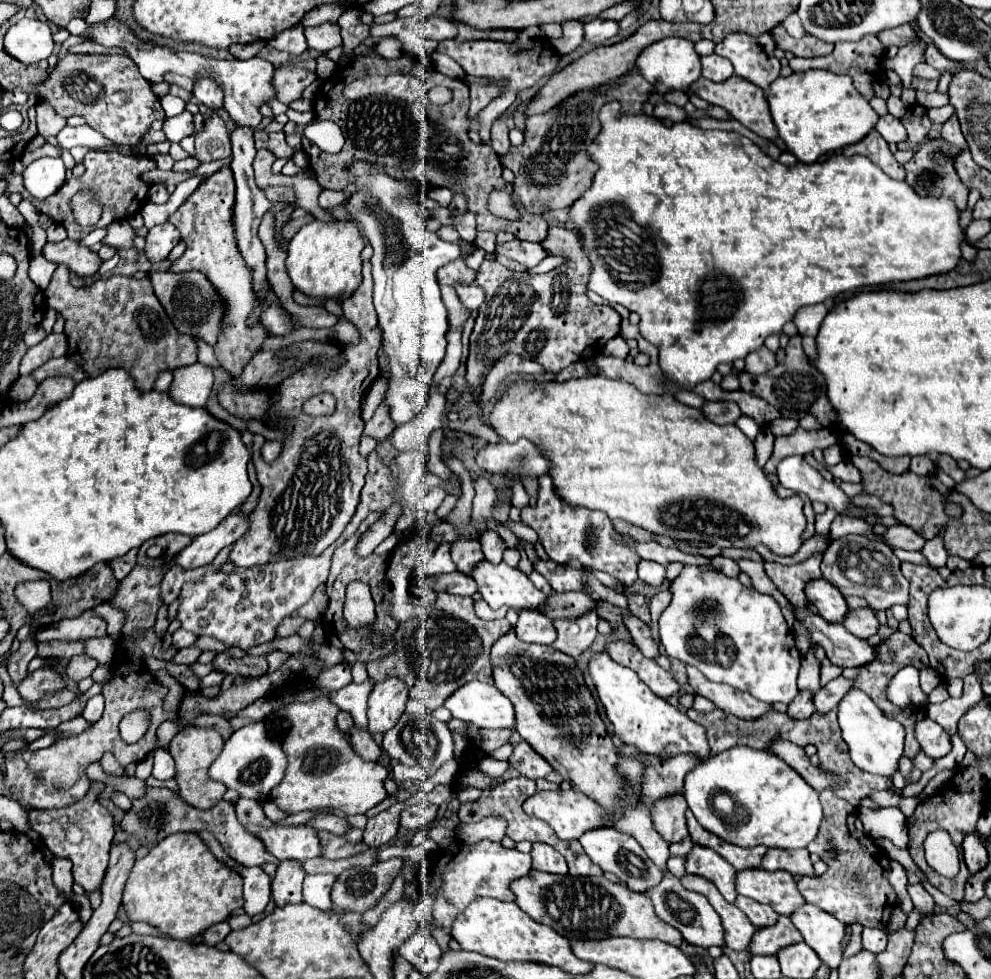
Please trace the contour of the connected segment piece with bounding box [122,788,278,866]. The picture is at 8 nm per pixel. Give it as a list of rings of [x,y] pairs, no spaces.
[[[148,788],[146,796],[140,800],[132,800],[134,808],[130,812],[126,812],[124,820],[122,820],[122,828],[128,834],[136,834],[136,838],[140,840],[140,844],[156,844],[158,840],[164,840],[170,834],[176,832],[202,832],[208,830],[216,836],[216,840],[222,844],[224,852],[236,860],[242,866],[262,866],[264,862],[272,862],[278,864],[278,858],[272,856],[266,848],[264,842],[256,836],[252,836],[236,818],[236,810],[234,804],[222,800],[220,804],[216,804],[214,808],[208,810],[200,810],[200,808],[192,808],[186,802],[182,802],[178,798],[178,794],[170,792],[168,788]]]

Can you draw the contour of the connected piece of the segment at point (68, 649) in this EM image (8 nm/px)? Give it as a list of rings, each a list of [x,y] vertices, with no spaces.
[[[50,640],[50,642],[40,642],[38,644],[37,655],[40,658],[67,658],[84,653],[83,643],[60,642],[60,640]]]

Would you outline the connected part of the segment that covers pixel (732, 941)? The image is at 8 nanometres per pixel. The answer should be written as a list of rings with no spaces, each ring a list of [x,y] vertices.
[[[690,874],[682,876],[680,882],[686,890],[692,890],[692,892],[706,896],[708,902],[712,904],[712,908],[720,914],[722,926],[724,926],[724,932],[726,932],[726,946],[736,950],[736,952],[748,950],[752,936],[756,932],[756,928],[748,922],[748,918],[744,918],[744,914],[740,914],[740,910],[734,904],[726,902],[724,896],[710,882],[704,882],[704,880],[690,876]]]

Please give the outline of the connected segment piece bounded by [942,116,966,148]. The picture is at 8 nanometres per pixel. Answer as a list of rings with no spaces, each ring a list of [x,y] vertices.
[[[952,116],[946,124],[944,124],[944,128],[942,128],[942,136],[950,142],[950,144],[956,144],[956,146],[966,146],[966,140],[964,140],[964,136],[962,136],[962,130],[960,130],[960,124],[958,124],[958,118],[956,116]]]

